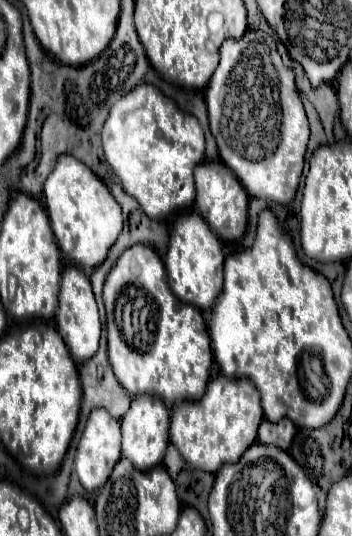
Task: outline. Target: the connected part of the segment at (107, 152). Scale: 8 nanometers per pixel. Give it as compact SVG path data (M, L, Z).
M140 84L112 106L112 114L102 128L102 148L108 166L120 178L120 186L130 194L144 214L156 222L192 206L192 172L204 160L204 132L192 114L182 114L178 106L152 84Z

